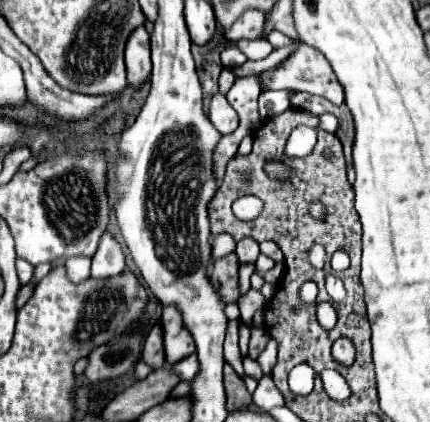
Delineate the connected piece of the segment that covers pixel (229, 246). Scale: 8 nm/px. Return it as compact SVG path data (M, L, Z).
M221 235L221 237L217 237L217 241L213 241L211 261L209 261L209 267L207 267L207 269L211 271L217 259L221 259L221 257L225 257L225 255L233 253L233 251L235 251L235 241L233 241L229 235Z

